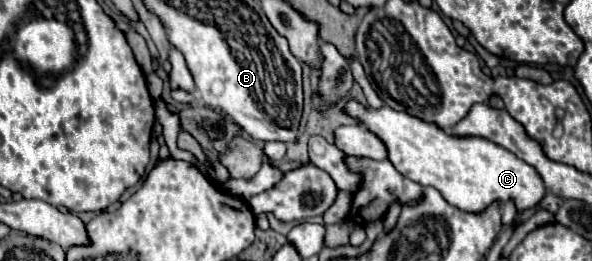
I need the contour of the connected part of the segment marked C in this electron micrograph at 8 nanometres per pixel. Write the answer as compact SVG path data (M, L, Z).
M349 101L347 113L357 117L387 145L389 161L401 175L423 187L435 187L447 203L461 211L483 213L487 205L513 201L517 213L523 213L537 207L547 193L543 179L531 169L531 165L489 139L453 137L433 123L425 123L385 105L381 109L365 109L357 101Z

